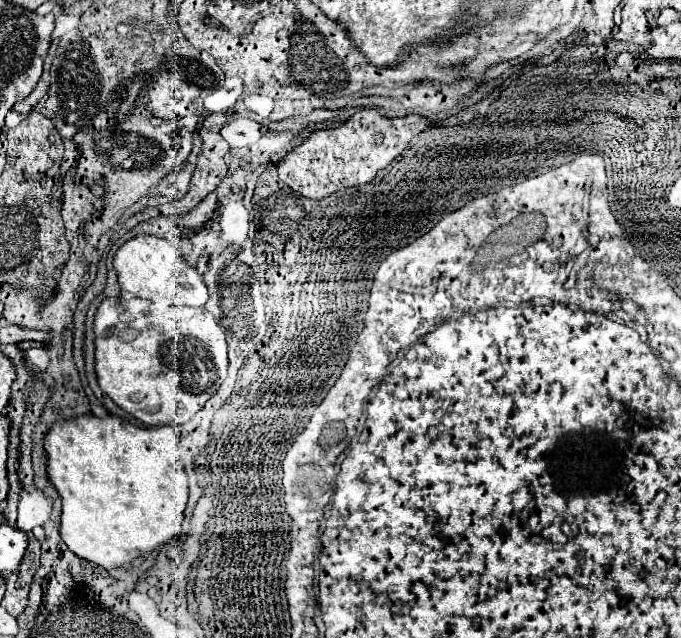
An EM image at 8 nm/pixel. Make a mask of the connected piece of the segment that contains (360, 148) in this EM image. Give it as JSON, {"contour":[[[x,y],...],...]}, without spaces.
{"contour":[[[358,109],[340,127],[318,129],[278,161],[278,177],[298,195],[324,199],[338,191],[368,185],[378,171],[388,167],[420,129],[432,125],[428,119],[410,113],[404,117],[382,117],[376,109]]]}

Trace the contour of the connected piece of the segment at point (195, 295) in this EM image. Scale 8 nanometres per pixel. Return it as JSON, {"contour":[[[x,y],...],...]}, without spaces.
{"contour":[[[132,237],[114,253],[114,269],[118,273],[122,297],[142,297],[154,303],[178,303],[188,307],[204,307],[204,303],[208,301],[208,291],[200,273],[194,267],[190,267],[182,251],[176,249],[176,245],[164,237]]]}

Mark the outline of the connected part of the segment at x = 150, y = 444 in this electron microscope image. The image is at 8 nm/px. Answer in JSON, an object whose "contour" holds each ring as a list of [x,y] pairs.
{"contour":[[[112,413],[106,417],[76,415],[74,419],[54,421],[44,435],[44,451],[48,457],[48,481],[62,497],[60,535],[64,543],[78,557],[110,569],[132,563],[136,557],[144,557],[176,537],[182,529],[188,501],[188,475],[180,461],[178,443],[176,425],[140,427]]]}

